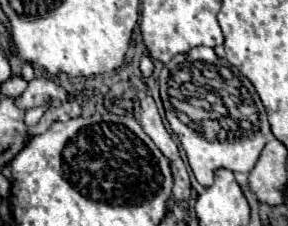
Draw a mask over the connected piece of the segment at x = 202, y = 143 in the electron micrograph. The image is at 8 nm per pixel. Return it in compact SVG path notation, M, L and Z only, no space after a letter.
M254 90L248 92L234 92L232 96L224 98L226 110L228 114L222 118L222 128L226 130L228 138L224 142L208 142L204 136L198 136L194 128L188 128L184 122L178 120L178 116L170 100L164 100L165 116L170 122L172 132L178 136L180 146L186 152L188 158L188 166L194 174L194 178L202 184L202 186L210 186L212 184L212 176L218 168L226 168L232 172L250 172L264 148L264 144L268 142L270 136L270 126L266 120L266 112L262 108L262 102L256 98Z

